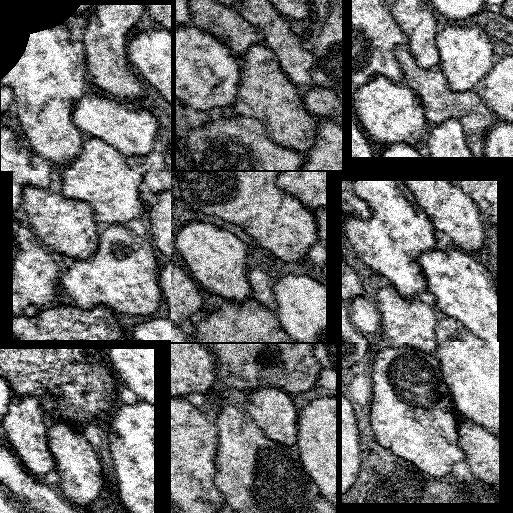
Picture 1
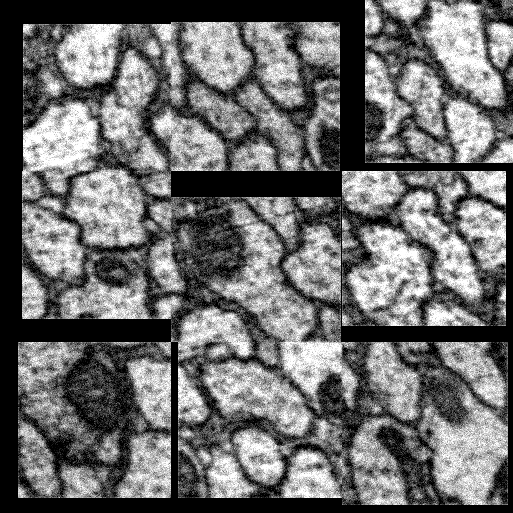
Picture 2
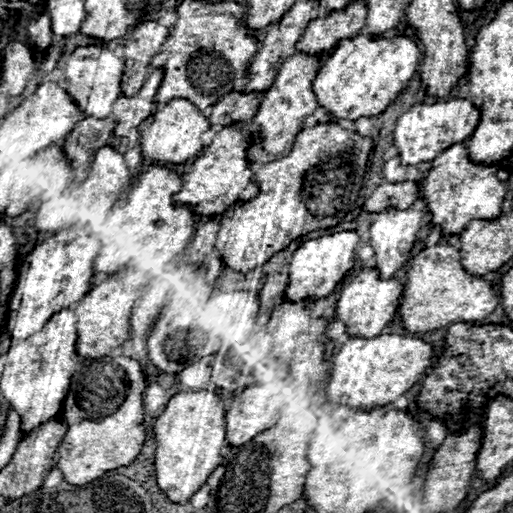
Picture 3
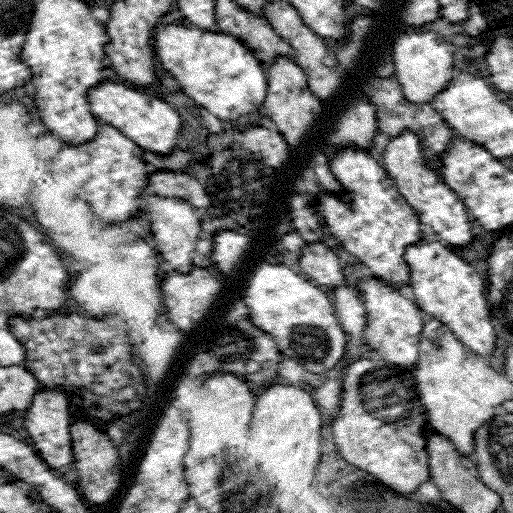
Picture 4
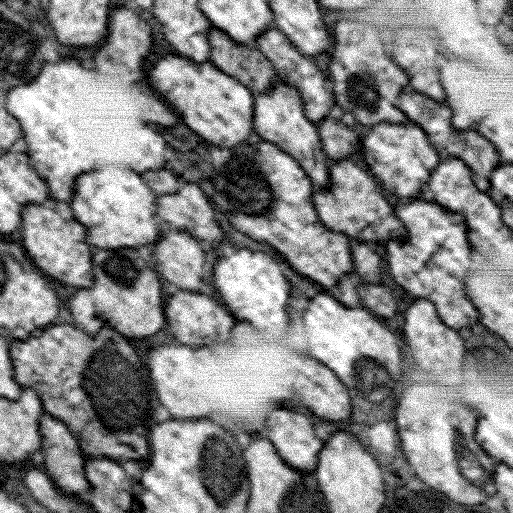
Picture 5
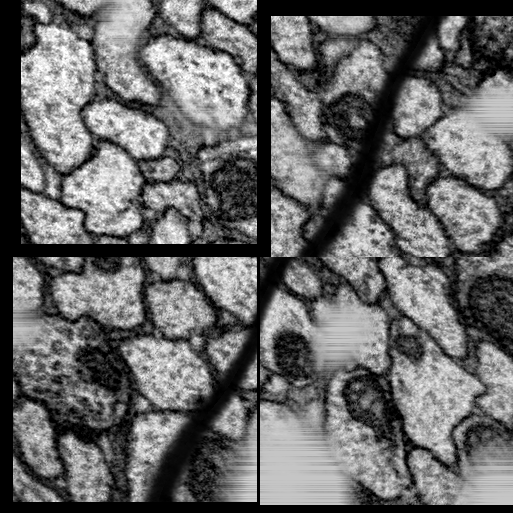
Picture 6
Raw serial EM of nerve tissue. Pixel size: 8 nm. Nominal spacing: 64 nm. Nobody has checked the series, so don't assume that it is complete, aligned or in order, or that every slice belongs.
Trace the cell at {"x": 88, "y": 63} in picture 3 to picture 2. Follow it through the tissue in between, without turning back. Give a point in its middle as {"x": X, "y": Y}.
{"x": 471, "y": 133}

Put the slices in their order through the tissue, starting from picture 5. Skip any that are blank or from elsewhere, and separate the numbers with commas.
5, 2, 6, 1, 4, 3

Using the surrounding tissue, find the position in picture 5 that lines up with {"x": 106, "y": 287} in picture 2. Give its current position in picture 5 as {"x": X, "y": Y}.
{"x": 113, "y": 281}

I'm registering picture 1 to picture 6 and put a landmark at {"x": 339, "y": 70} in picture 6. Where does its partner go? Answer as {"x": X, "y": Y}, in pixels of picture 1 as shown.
{"x": 337, "y": 25}

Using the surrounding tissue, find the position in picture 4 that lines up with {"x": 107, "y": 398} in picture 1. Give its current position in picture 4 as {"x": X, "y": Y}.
{"x": 139, "y": 408}

